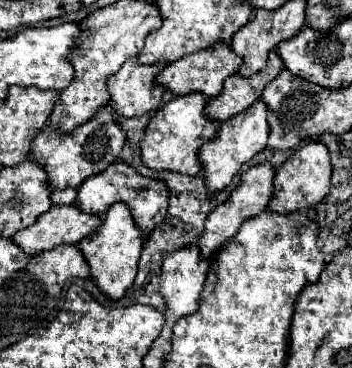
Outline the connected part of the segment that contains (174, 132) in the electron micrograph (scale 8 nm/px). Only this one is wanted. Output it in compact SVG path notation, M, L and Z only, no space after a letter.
M186 94L172 98L168 104L156 110L140 142L144 166L148 166L150 170L170 170L188 176L198 176L202 172L198 150L212 136L212 122L204 114L204 104L206 98L202 98L202 94Z

